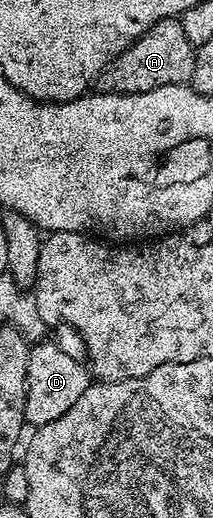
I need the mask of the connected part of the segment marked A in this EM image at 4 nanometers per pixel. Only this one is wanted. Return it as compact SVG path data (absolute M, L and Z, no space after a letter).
M180 19L161 20L151 30L147 30L137 41L119 58L115 58L97 77L95 84L100 91L118 92L120 96L127 94L143 94L147 90L155 90L159 86L171 86L172 84L189 84L195 70L196 51L191 42L187 42L187 34L183 34L183 26Z

